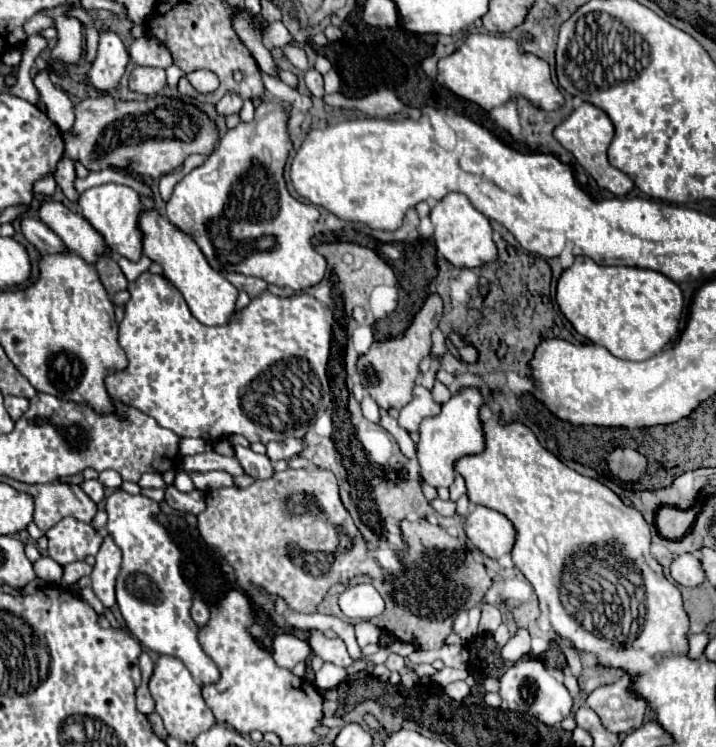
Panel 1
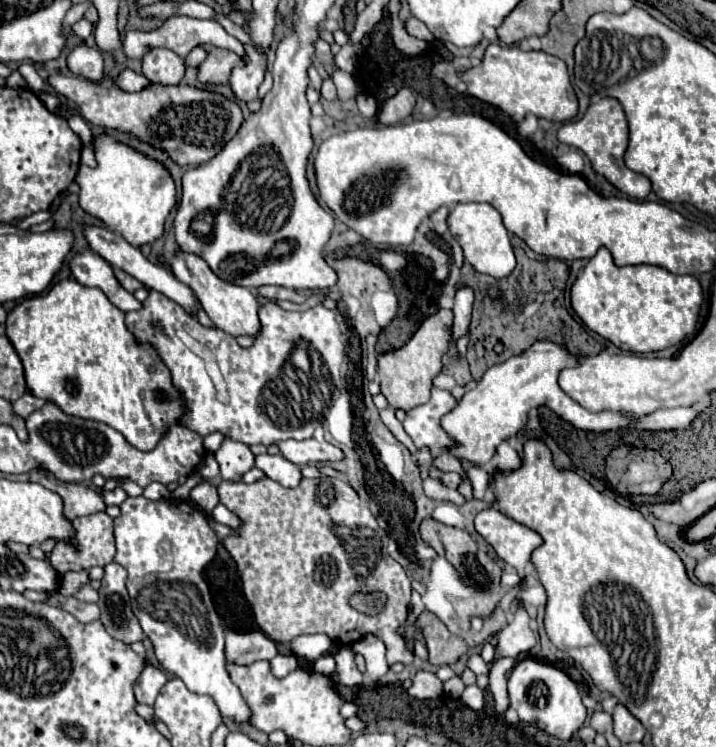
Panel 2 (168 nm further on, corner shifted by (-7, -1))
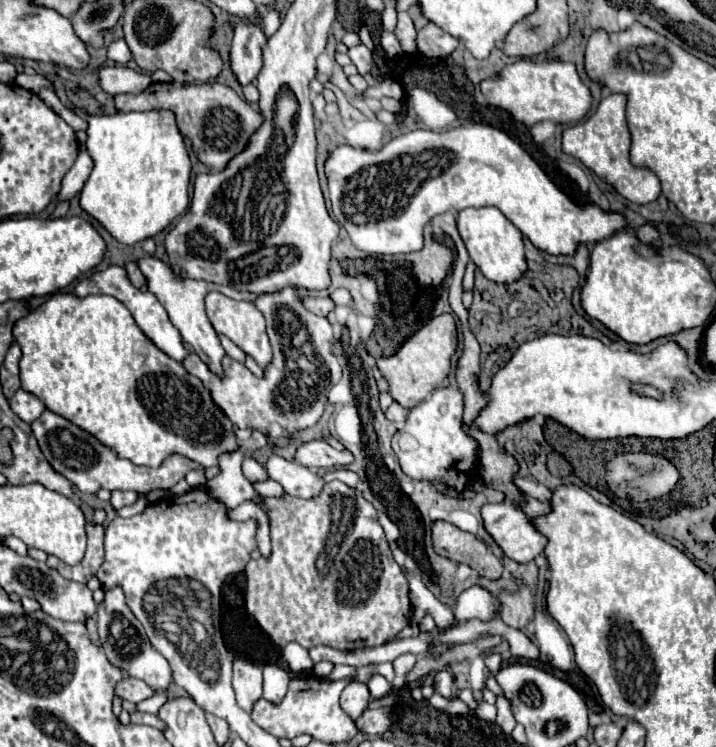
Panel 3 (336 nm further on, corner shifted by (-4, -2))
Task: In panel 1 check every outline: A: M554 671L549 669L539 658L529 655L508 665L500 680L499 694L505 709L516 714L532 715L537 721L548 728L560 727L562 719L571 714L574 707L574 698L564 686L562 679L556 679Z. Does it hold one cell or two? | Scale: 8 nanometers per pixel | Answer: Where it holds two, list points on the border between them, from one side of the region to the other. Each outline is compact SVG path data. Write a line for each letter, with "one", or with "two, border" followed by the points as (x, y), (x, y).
A: one

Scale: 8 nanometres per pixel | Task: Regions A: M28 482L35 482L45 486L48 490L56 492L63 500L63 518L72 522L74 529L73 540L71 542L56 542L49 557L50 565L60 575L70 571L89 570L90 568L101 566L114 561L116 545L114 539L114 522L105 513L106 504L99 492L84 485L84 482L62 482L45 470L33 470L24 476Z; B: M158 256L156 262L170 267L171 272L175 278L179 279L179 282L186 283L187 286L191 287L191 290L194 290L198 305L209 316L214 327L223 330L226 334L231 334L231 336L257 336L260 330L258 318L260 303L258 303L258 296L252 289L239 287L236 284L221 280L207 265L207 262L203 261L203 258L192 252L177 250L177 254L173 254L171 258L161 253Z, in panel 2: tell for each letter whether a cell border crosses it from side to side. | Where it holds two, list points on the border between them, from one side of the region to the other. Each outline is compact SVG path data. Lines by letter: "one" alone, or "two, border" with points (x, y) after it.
A: two, border (104, 511), (96, 511), (88, 515), (79, 516), (72, 523)
B: one

